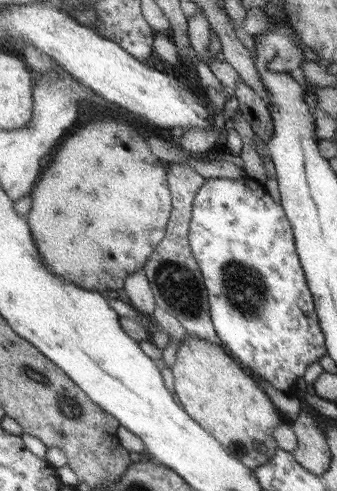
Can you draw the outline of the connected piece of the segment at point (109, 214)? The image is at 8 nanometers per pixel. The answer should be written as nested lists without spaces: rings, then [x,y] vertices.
[[[110,112],[104,113],[100,120],[75,129],[41,176],[32,190],[32,208],[26,219],[33,237],[36,233],[36,245],[40,245],[40,253],[44,253],[44,261],[48,261],[52,274],[85,290],[102,293],[107,289],[122,289],[127,278],[143,270],[162,239],[166,239],[171,190],[166,169],[149,142],[144,143],[138,131],[112,117]]]

